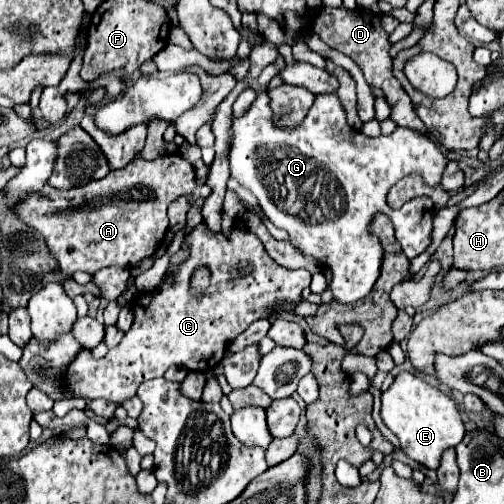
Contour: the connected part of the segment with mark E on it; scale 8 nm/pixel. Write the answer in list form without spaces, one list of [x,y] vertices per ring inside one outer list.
[[[401,371],[391,387],[381,393],[381,419],[387,429],[399,437],[401,451],[431,469],[439,467],[441,453],[447,447],[455,447],[465,437],[465,427],[455,401],[409,371]]]

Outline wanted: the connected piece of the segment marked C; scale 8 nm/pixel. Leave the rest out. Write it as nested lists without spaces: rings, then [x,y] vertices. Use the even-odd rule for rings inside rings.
[[[199,223],[195,229],[191,229],[185,237],[185,243],[189,247],[189,257],[171,267],[173,281],[169,281],[169,273],[163,275],[163,281],[147,295],[141,295],[133,299],[131,309],[135,315],[135,321],[131,329],[125,333],[121,343],[115,349],[109,349],[109,353],[101,359],[93,359],[89,349],[81,349],[77,359],[69,365],[65,373],[65,385],[73,389],[75,397],[85,397],[85,399],[107,399],[113,403],[123,403],[131,397],[135,397],[137,387],[143,381],[163,377],[163,373],[171,365],[183,365],[189,371],[205,371],[213,369],[221,359],[227,349],[227,343],[231,343],[241,331],[249,327],[249,323],[257,319],[269,319],[279,305],[285,301],[289,305],[299,303],[301,291],[309,287],[311,283],[311,273],[303,269],[285,269],[277,265],[267,253],[265,247],[261,245],[259,237],[253,235],[247,227],[233,225],[229,235],[223,235],[223,231],[215,233],[211,231],[205,223]],[[207,265],[213,271],[213,281],[209,289],[203,295],[191,295],[189,293],[189,277],[195,267]]]

